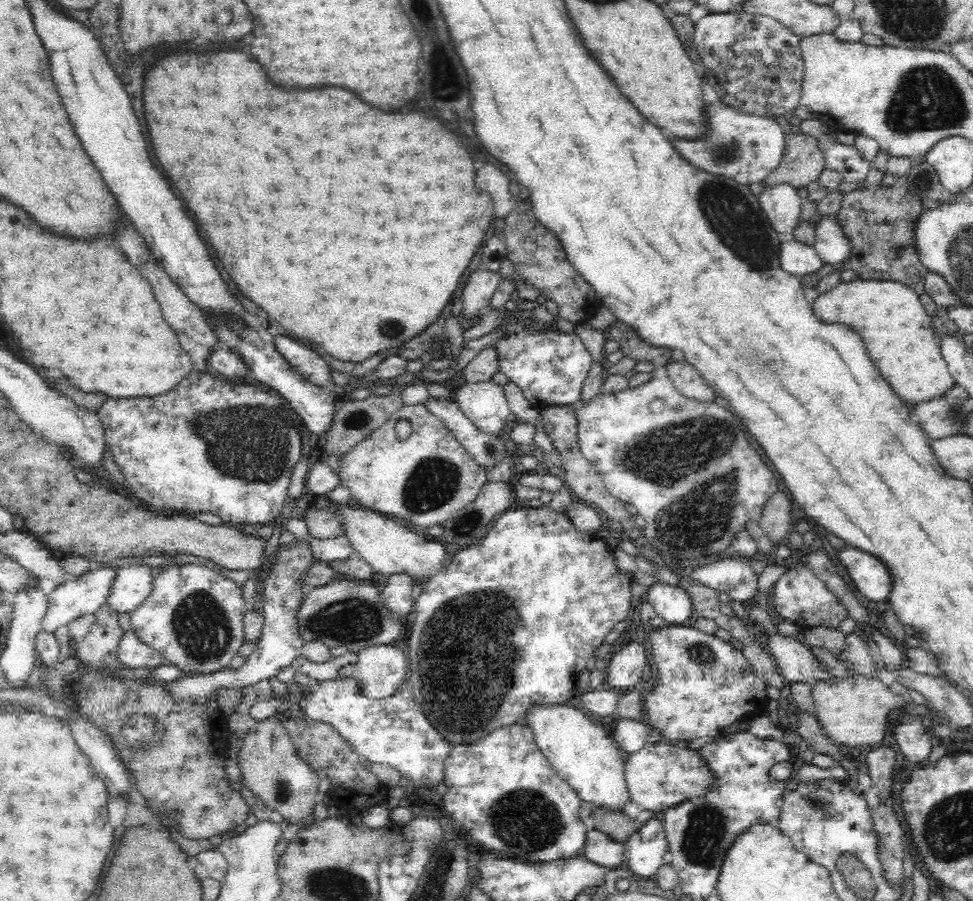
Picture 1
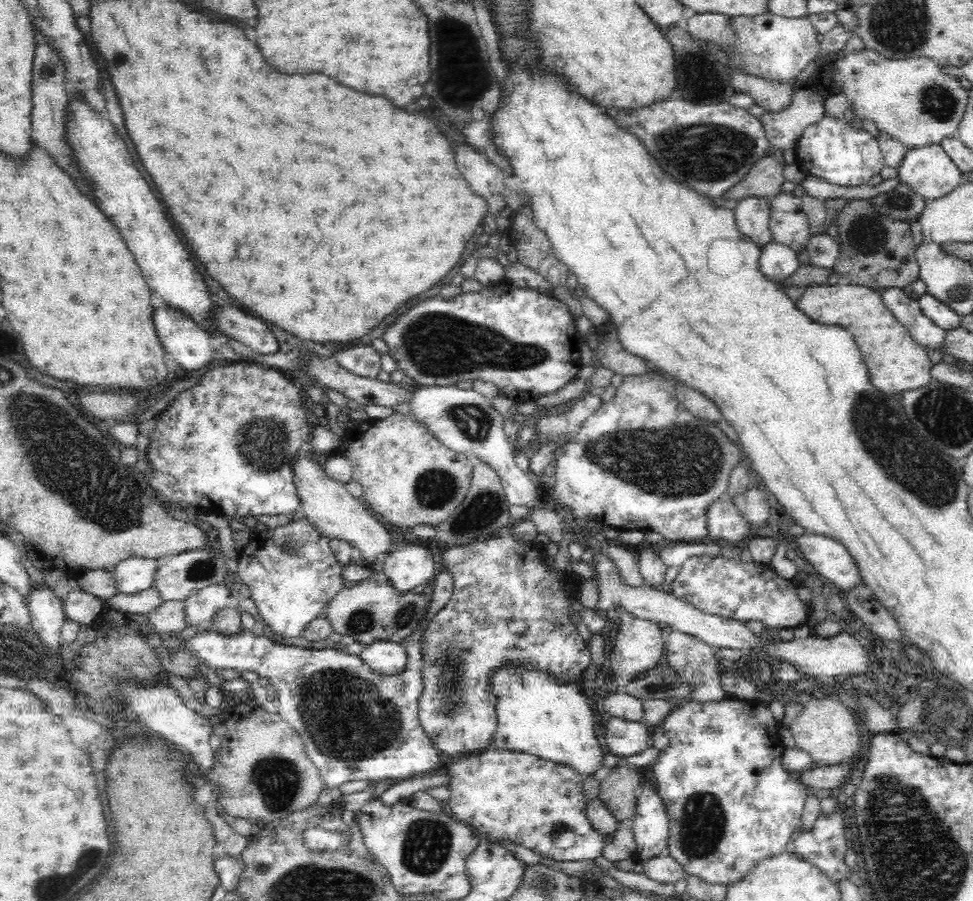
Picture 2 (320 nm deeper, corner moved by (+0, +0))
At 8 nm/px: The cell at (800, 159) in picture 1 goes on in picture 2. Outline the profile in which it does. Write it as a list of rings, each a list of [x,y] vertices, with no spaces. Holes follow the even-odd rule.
[[[774,149],[768,151],[754,164],[746,177],[732,186],[731,189],[726,190],[723,198],[732,205],[748,197],[773,199],[776,195],[782,193],[784,169],[787,164],[784,159],[776,158],[773,151]]]

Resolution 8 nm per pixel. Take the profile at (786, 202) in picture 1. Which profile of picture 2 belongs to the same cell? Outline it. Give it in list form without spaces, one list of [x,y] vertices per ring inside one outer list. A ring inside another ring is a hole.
[[[748,197],[732,204],[736,225],[740,232],[757,245],[772,242],[772,201],[760,197]]]

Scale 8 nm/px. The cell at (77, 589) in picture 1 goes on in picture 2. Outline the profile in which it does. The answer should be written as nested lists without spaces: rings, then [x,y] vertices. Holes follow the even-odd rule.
[[[132,557],[119,562],[113,574],[115,594],[136,594],[151,587],[153,572],[161,561],[144,557]]]

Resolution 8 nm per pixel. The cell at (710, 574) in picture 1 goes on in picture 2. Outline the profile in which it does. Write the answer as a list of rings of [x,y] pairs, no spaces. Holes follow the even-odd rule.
[[[678,543],[667,546],[665,544],[657,547],[658,555],[666,565],[667,571],[665,579],[660,590],[671,593],[672,582],[678,578],[678,572],[682,568],[682,564],[689,558],[698,556],[708,556],[716,558],[722,556],[720,546],[712,544],[694,544],[694,543]]]

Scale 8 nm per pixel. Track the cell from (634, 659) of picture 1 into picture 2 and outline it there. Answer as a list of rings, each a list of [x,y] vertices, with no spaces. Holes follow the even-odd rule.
[[[626,612],[622,614],[622,626],[620,631],[616,632],[614,647],[610,654],[610,664],[615,680],[618,682],[618,688],[622,689],[626,684],[636,680],[644,671],[656,667],[664,654],[664,638],[661,635],[661,629],[658,623],[637,619],[632,615],[628,616]]]

